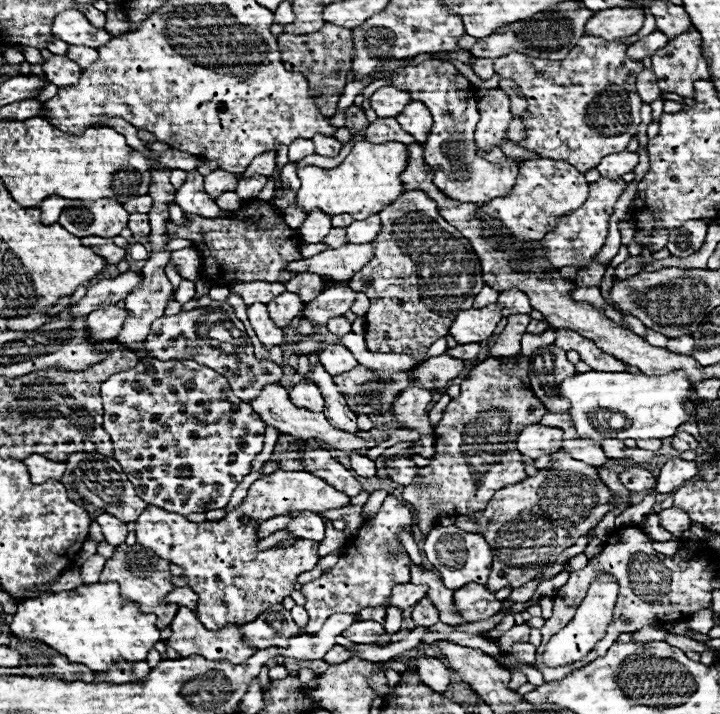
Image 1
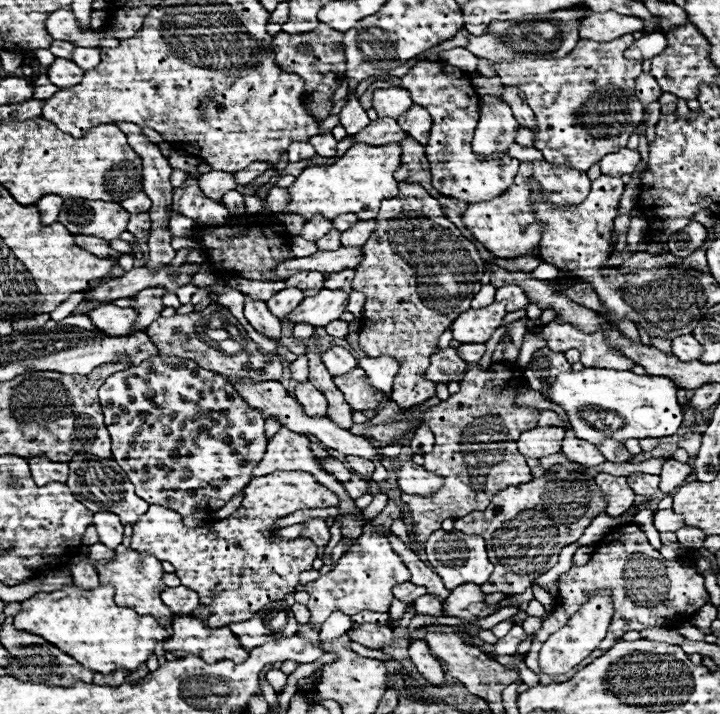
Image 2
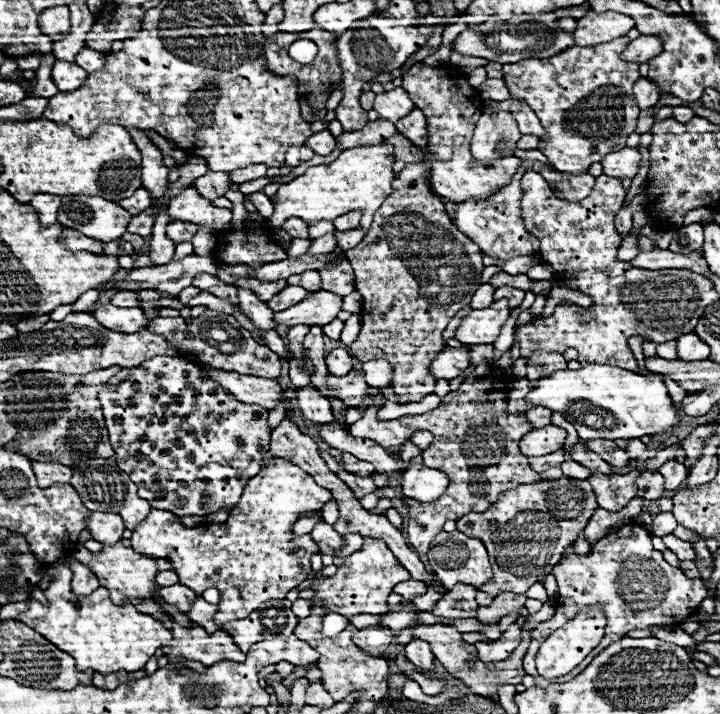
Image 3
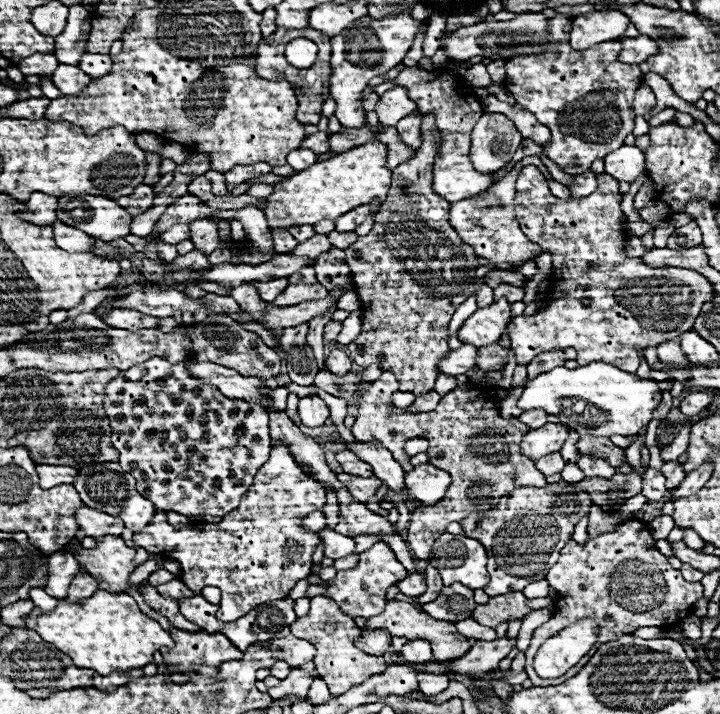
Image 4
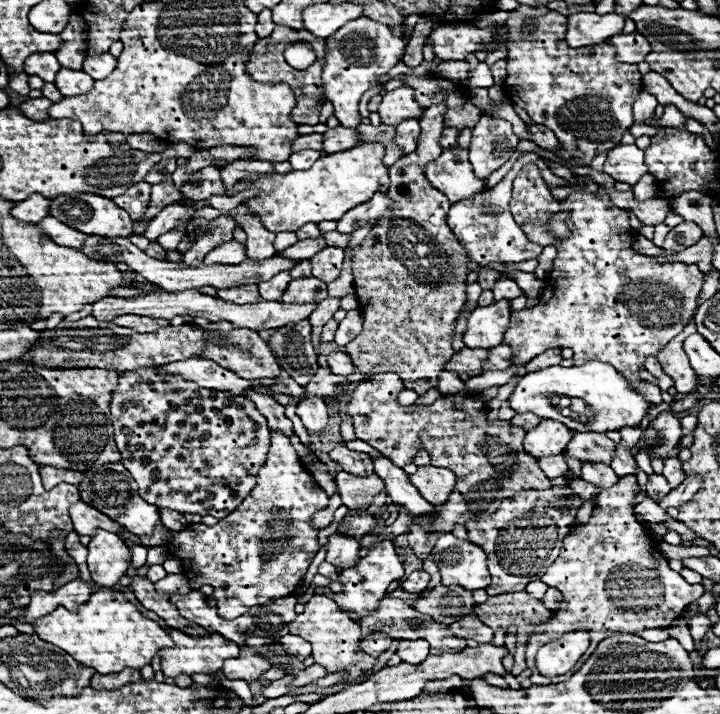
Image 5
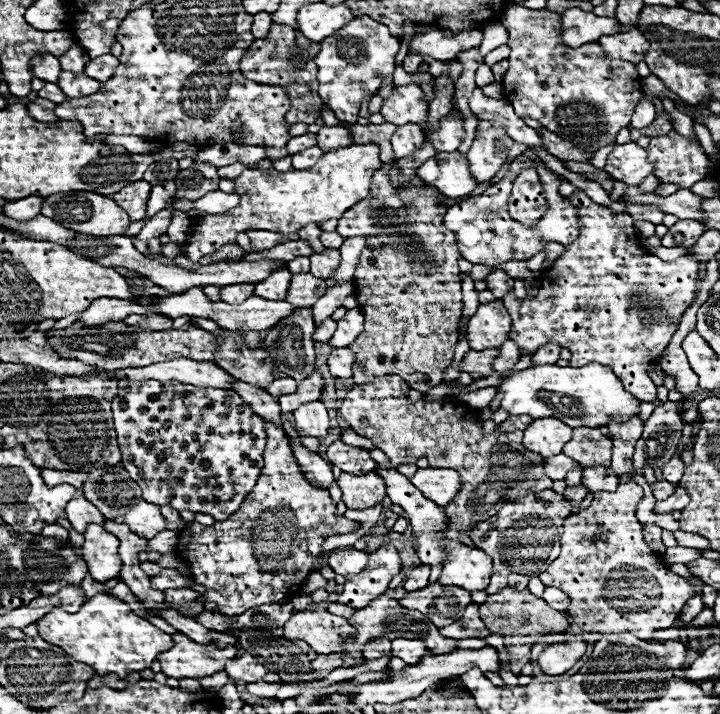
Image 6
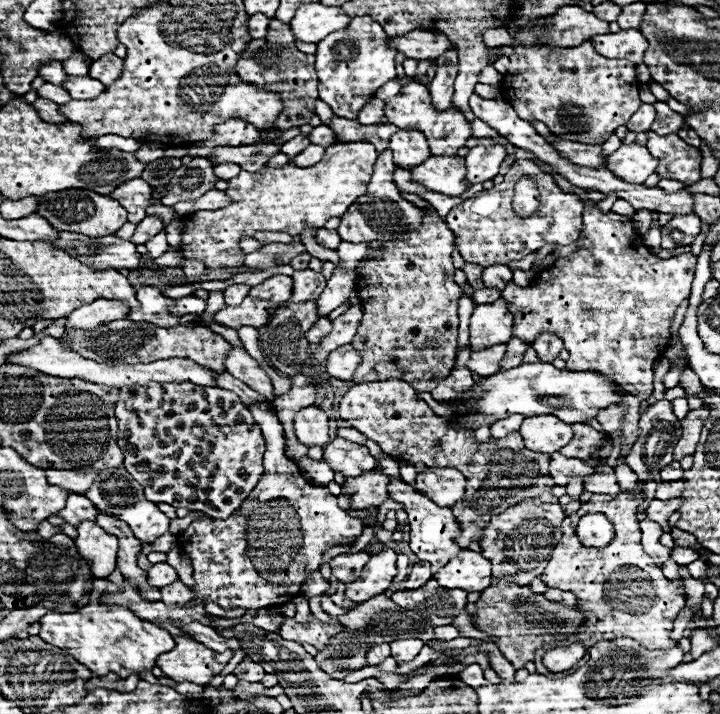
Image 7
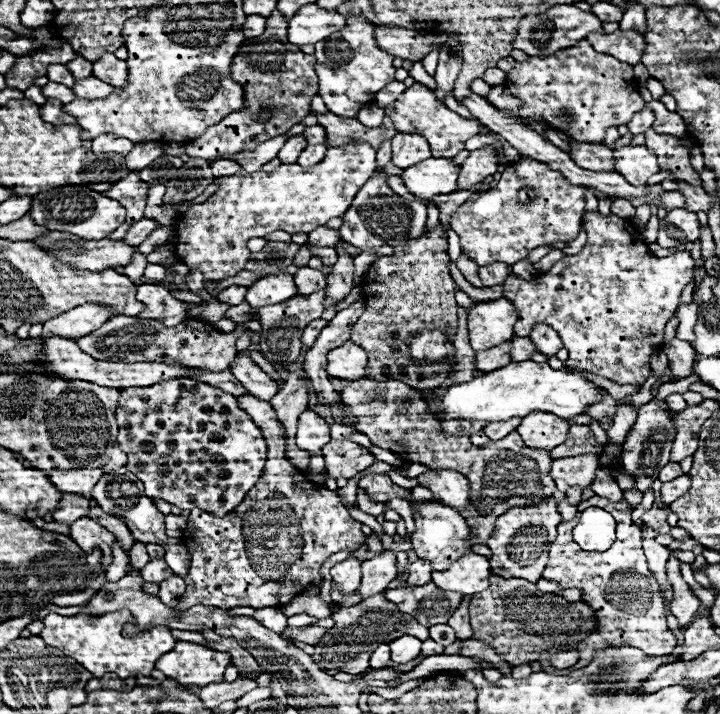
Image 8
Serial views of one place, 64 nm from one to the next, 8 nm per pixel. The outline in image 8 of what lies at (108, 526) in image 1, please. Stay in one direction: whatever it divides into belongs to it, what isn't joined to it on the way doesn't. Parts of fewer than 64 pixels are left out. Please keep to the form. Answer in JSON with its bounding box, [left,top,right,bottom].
[52,494,88,524]

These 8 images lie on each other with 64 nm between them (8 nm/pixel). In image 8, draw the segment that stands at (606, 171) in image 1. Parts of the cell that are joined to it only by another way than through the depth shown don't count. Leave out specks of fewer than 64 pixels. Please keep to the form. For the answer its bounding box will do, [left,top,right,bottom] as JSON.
[614,146,660,186]

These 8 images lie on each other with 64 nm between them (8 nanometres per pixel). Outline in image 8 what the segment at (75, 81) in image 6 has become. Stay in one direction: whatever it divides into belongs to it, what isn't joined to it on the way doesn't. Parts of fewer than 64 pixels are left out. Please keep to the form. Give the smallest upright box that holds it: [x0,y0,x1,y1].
[72,76,114,100]

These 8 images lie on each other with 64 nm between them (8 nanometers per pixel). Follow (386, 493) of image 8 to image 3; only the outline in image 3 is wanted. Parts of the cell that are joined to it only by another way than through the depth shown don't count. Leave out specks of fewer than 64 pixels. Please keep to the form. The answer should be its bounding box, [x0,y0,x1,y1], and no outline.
[338,470,376,498]

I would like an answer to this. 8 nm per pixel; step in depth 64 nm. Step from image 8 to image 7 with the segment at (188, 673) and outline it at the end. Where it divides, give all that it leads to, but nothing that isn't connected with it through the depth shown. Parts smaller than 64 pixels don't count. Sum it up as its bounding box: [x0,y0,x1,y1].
[156,638,232,686]

